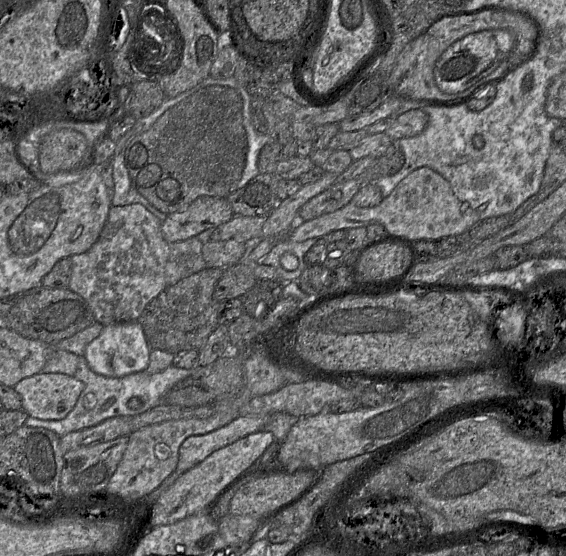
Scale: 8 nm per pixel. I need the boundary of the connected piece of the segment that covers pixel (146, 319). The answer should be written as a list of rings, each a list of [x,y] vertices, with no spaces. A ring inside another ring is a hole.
[[[206,267],[174,285],[167,286],[156,298],[148,303],[137,322],[142,326],[151,349],[179,353],[187,350],[200,350],[203,347],[209,335],[219,325],[220,302],[214,298],[214,289],[222,274],[222,268]]]

